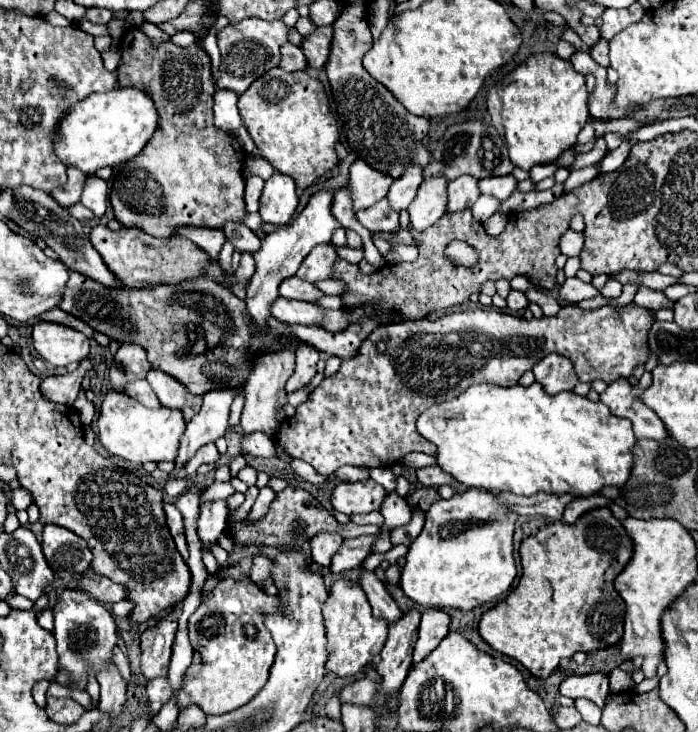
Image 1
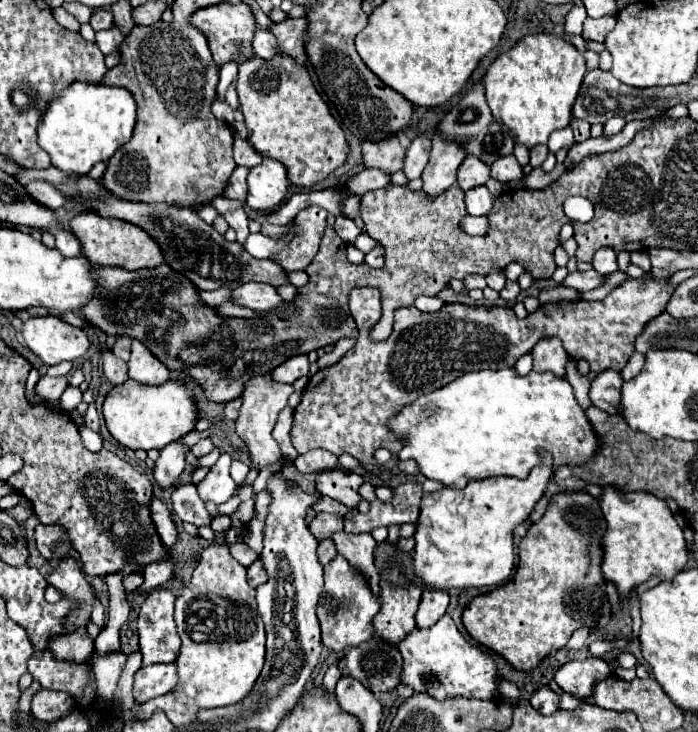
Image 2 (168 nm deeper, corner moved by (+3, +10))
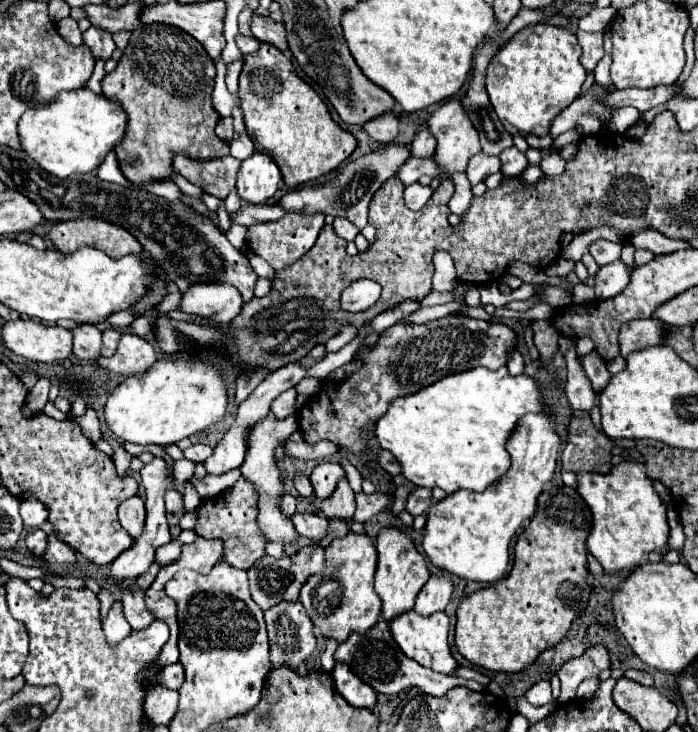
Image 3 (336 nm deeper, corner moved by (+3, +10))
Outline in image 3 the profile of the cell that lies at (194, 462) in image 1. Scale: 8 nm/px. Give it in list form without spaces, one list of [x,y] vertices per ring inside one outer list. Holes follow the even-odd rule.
[[[192,444],[192,446],[186,448],[182,454],[184,454],[186,460],[192,460],[192,462],[204,462],[204,460],[212,454],[212,448],[206,446],[206,444]]]

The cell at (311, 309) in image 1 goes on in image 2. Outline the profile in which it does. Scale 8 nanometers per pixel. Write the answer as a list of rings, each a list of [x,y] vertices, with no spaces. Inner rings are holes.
[[[260,282],[242,284],[232,292],[232,296],[240,306],[248,306],[254,310],[274,310],[284,304],[282,296],[274,286],[260,284]]]

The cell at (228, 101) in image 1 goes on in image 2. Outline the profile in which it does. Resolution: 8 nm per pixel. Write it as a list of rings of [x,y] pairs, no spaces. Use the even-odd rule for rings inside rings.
[[[224,64],[220,68],[220,82],[218,82],[218,98],[224,100],[230,84],[236,80],[236,74],[238,74],[238,66],[236,64]]]

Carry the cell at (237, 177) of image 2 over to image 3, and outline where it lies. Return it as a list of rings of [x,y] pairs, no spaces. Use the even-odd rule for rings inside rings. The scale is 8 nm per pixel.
[[[174,156],[172,168],[192,184],[206,190],[208,194],[224,200],[228,192],[236,188],[236,172],[240,168],[240,160],[232,156],[214,160],[194,160],[190,156]]]

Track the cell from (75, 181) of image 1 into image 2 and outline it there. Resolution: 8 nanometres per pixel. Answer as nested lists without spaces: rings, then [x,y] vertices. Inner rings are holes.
[[[36,180],[36,182],[28,182],[26,184],[26,192],[34,198],[40,200],[40,204],[50,206],[50,208],[60,208],[68,202],[68,196],[62,194],[52,182],[44,182],[44,180]]]

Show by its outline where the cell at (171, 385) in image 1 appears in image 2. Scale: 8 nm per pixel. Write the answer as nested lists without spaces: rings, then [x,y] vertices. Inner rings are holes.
[[[138,340],[132,342],[128,374],[132,380],[148,386],[160,386],[170,378],[170,370],[160,360],[156,360],[156,356],[152,356],[152,352],[148,352],[148,348],[144,348],[144,344],[140,344]]]

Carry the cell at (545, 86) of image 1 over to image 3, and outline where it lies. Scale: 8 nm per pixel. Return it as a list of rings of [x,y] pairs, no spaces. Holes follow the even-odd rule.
[[[542,22],[522,28],[498,50],[486,72],[486,92],[498,120],[510,134],[548,134],[548,124],[580,94],[586,78],[580,52],[572,30]]]

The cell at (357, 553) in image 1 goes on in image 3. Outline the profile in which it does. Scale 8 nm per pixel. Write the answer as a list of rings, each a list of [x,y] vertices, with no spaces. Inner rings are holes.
[[[304,546],[294,556],[282,556],[280,560],[276,560],[272,556],[264,556],[248,570],[252,600],[262,610],[268,610],[276,604],[280,604],[282,600],[284,602],[298,602],[300,588],[304,586],[308,576],[314,574],[314,572],[320,572],[322,568],[324,568],[324,548],[320,548],[320,546]]]

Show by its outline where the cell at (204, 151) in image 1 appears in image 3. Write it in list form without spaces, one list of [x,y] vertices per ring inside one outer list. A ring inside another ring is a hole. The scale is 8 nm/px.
[[[146,24],[132,32],[130,42],[116,66],[114,72],[106,74],[102,80],[102,90],[108,100],[118,102],[128,114],[126,134],[120,144],[114,148],[118,156],[120,170],[132,184],[144,184],[150,180],[170,178],[170,158],[174,154],[186,154],[194,158],[220,158],[228,156],[230,148],[214,134],[214,126],[220,120],[220,114],[212,106],[216,68],[206,50],[190,34],[168,26],[168,24]]]

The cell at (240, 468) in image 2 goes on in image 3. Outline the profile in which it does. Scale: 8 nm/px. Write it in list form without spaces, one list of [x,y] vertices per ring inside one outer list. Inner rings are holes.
[[[230,470],[230,472],[224,472],[220,476],[212,476],[212,474],[208,474],[204,478],[192,476],[190,484],[198,490],[200,500],[206,500],[206,498],[212,498],[212,496],[218,496],[224,488],[232,486],[238,478],[240,478],[240,470]]]

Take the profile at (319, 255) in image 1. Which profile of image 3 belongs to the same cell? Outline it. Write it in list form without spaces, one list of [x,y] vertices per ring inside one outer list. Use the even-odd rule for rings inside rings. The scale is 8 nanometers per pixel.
[[[286,214],[280,220],[250,226],[246,232],[246,244],[254,254],[262,256],[274,270],[280,270],[280,268],[286,268],[288,264],[294,264],[296,260],[300,260],[300,256],[304,256],[312,248],[322,226],[324,226],[322,214],[316,214],[316,216]]]

